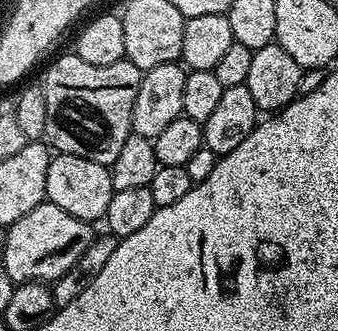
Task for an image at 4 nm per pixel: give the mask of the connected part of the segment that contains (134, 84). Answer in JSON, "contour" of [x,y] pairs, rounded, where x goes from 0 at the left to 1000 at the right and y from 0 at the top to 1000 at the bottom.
{"contour":[[[222,160],[178,166],[130,215],[124,260],[136,293],[136,390],[130,420],[180,468],[216,468],[219,474],[254,474],[254,486],[290,486],[302,502],[328,508],[337,486],[349,486],[349,462],[361,453],[361,438],[373,438],[373,414],[391,405],[391,344],[396,341],[396,293],[408,293],[408,257],[414,254],[417,218],[408,196],[396,196],[376,172],[337,184],[337,196],[263,196],[243,184]]]}

